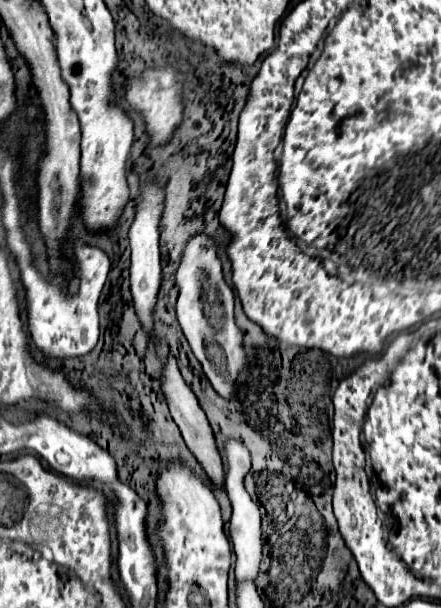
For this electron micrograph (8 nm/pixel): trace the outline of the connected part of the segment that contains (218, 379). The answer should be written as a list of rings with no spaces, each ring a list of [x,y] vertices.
[[[195,232],[187,240],[181,264],[175,272],[175,280],[179,288],[177,318],[183,334],[213,388],[221,396],[233,398],[237,374],[247,364],[247,358],[241,348],[241,332],[233,322],[233,290],[223,278],[219,246],[211,236],[205,232]]]

